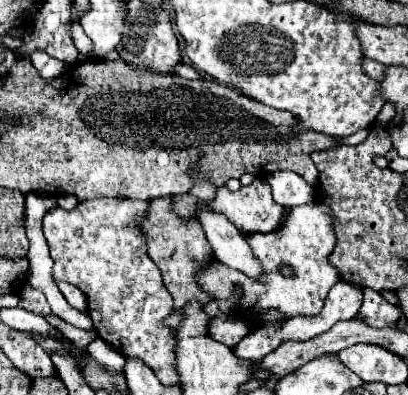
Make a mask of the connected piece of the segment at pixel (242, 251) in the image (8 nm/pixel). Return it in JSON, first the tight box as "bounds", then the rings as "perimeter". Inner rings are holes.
{"bounds":[198,210,262,278],"perimeter":[[[204,210],[198,220],[206,232],[206,238],[212,246],[216,258],[222,264],[226,264],[232,270],[238,270],[250,278],[262,276],[262,264],[258,262],[258,258],[254,258],[250,246],[246,244],[242,234],[236,230],[236,226],[228,218],[222,218],[222,214]]]}

